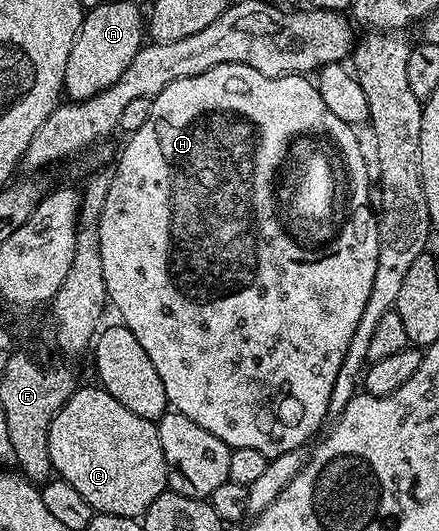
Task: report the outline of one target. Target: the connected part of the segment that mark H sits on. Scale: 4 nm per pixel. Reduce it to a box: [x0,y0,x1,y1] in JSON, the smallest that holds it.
[97,64,379,458]

